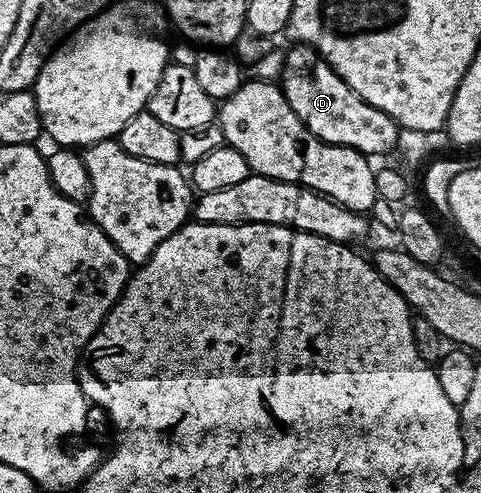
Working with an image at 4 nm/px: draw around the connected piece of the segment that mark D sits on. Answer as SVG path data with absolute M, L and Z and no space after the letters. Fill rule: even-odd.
M294 44L291 47L291 50L286 50L284 54L285 62L282 65L280 85L292 112L296 112L299 120L321 142L326 142L329 146L347 146L367 156L386 154L390 149L394 150L398 146L400 127L392 116L380 112L380 108L372 108L372 104L368 104L360 95L352 92L352 88L344 84L344 80L320 57L317 50L305 44Z

